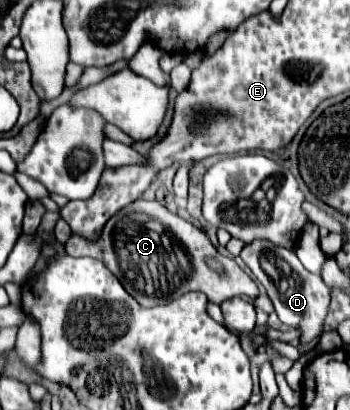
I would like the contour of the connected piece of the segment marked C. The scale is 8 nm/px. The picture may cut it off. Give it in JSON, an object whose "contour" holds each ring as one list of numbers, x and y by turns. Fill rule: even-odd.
{"contour":[[136,200,122,210,118,210,102,230,100,240,90,242,76,234,66,242,66,252,74,258,90,256,106,264,106,268,120,280,128,294,132,294,142,306,158,306,158,298,170,300,186,292,204,292,210,302,222,304,232,296,250,296,256,298,256,282,242,272,242,268,228,256,222,256,204,230,186,222,184,218,172,214,160,202],[208,258,214,258,222,264,222,274,206,264]]}

